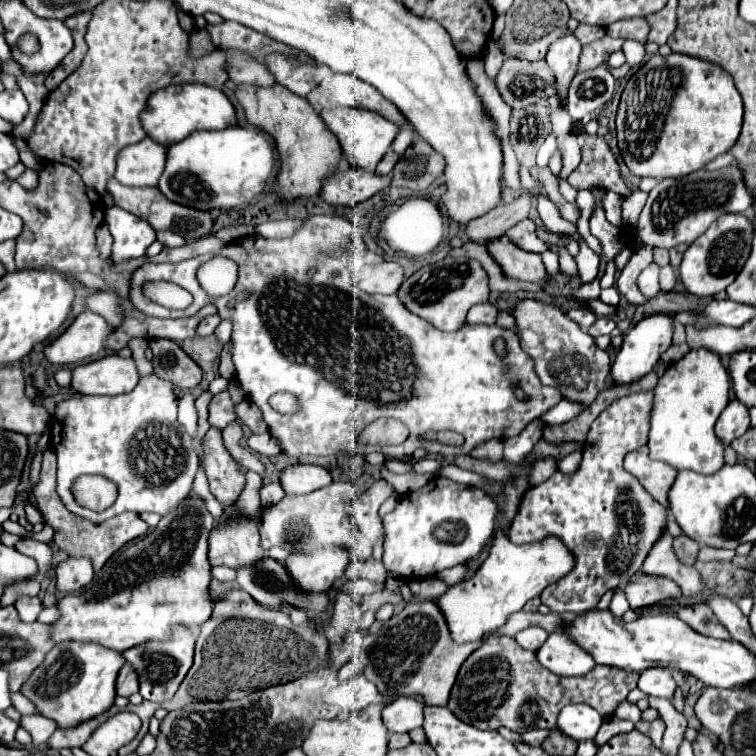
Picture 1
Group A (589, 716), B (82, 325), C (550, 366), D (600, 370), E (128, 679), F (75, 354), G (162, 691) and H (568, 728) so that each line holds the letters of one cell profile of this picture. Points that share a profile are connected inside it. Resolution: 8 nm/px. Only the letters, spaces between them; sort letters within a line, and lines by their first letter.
A H
B F
C D
E
G

